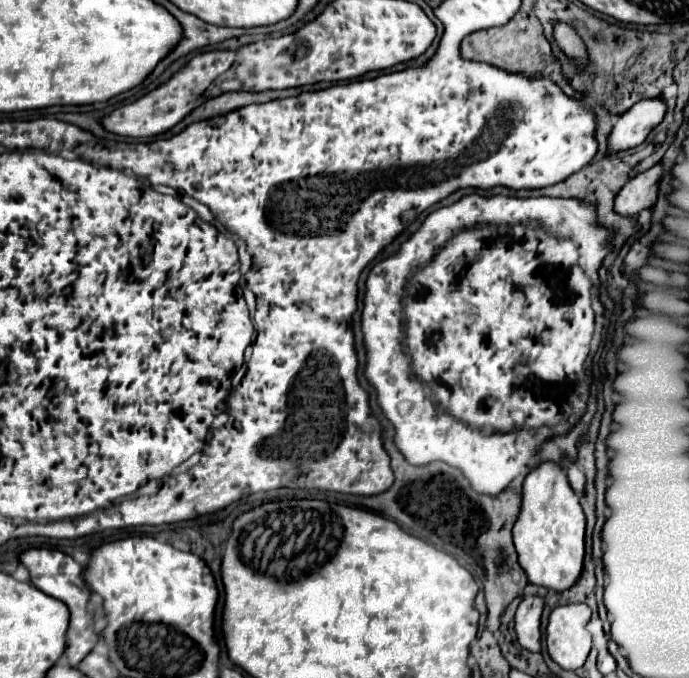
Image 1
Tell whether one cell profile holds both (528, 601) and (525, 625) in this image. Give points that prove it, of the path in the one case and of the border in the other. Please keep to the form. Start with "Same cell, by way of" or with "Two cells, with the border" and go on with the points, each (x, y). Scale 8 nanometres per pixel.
Same cell, by way of (520, 620)

